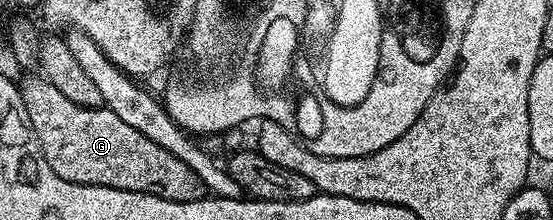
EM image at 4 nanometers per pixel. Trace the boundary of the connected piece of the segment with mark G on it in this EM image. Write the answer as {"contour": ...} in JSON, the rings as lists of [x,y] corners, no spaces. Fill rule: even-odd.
{"contour":[[[27,76],[24,82],[18,83],[23,112],[49,168],[53,168],[61,180],[141,192],[161,196],[161,200],[192,202],[204,197],[201,176],[197,176],[197,172],[193,172],[185,160],[177,160],[173,152],[165,152],[161,144],[153,144],[149,136],[141,136],[137,128],[125,124],[125,120],[121,120],[121,116],[112,110],[79,107],[46,78],[31,77],[35,76]]]}

